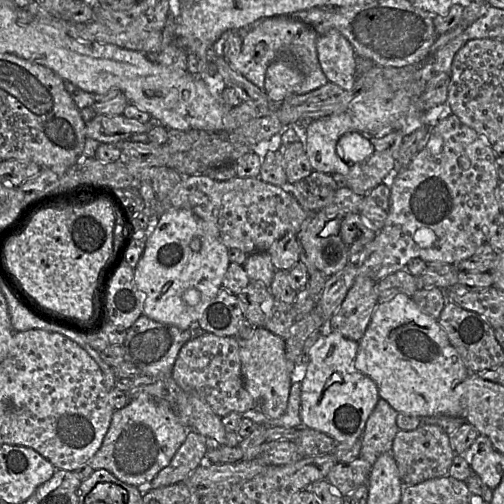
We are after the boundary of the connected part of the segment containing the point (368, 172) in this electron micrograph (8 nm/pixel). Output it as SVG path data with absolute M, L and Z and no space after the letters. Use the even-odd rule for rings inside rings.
M392 131L382 138L370 138L373 147L370 156L353 163L347 175L336 173L331 176L340 186L346 186L354 193L365 196L396 169L397 154L403 138L400 131Z

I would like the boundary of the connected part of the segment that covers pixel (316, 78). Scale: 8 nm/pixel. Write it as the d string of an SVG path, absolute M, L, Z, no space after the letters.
M290 16L266 18L252 26L252 28L243 32L243 44L239 56L227 60L231 67L248 81L264 90L268 67L275 61L287 59L302 74L302 82L296 87L294 94L305 94L328 83L318 61L316 42L319 35L314 28L292 19Z

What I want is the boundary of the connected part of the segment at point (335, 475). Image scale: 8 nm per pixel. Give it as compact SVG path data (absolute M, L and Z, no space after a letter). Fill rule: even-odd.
M361 457L348 463L337 463L326 480L342 497L348 498L359 486L368 483L372 465Z

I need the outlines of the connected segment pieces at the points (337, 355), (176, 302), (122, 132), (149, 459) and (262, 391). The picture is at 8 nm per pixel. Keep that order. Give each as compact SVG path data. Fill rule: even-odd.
M331 331L320 337L301 383L300 417L303 427L321 431L338 443L355 442L380 398L376 383L355 367L358 341Z
M169 209L163 212L160 216L156 218L155 228L152 231L152 233L148 236L144 252L137 266L134 268L135 284L143 296L143 314L152 320L165 324L174 325L182 330L189 329L190 327L196 327L203 313L211 305L212 301L218 295L218 292L222 288L222 281L231 263L228 257L228 251L229 248L227 248L220 241L218 236L215 234L215 229L213 228L213 226L201 219L200 217L198 217L191 210ZM193 238L199 238L201 241L201 249L197 252L193 251L190 247L190 243Z
M96 115L86 123L85 134L100 143L120 144L133 134L147 133L152 125L152 117L149 123L141 123L124 115Z
M141 393L123 408L114 410L101 447L87 464L94 470L105 469L120 481L144 489L170 463L190 430L170 407L157 405L147 393Z
M257 327L250 338L239 339L239 346L244 385L254 400L254 408L267 417L273 419L279 418L284 414L288 404L290 389L292 386L291 373L295 367L295 364L289 361L286 357L285 340L266 328Z

